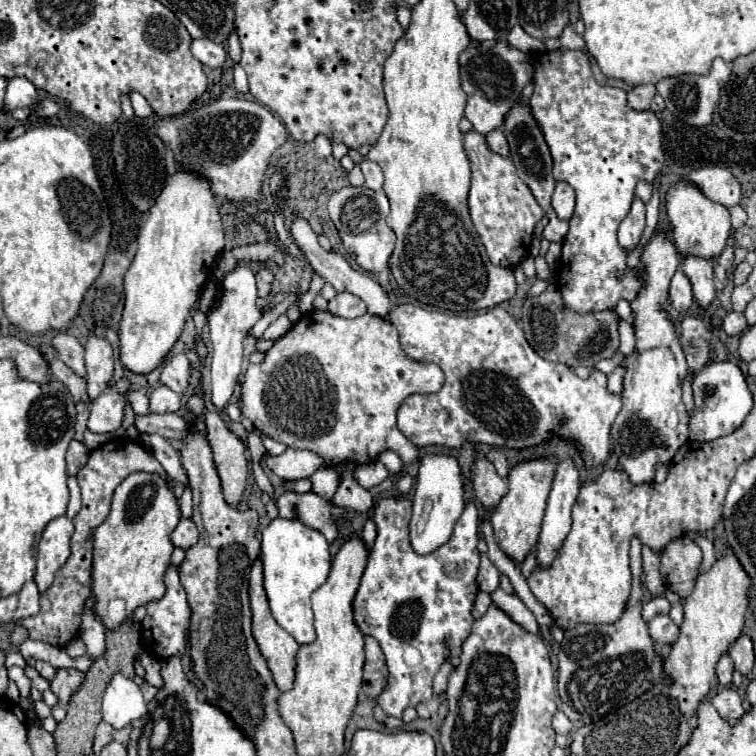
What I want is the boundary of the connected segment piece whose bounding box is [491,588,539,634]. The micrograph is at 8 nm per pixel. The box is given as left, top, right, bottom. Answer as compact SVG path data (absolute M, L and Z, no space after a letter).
M497 588L491 594L491 600L493 600L493 604L499 604L499 608L503 608L503 612L507 612L527 632L539 634L539 626L537 626L537 620L533 616L533 612L521 602L521 598L517 594L507 594L505 590Z

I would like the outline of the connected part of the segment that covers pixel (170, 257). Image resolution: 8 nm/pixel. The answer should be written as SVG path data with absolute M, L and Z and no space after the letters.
M175 170L169 174L161 194L155 198L155 204L149 210L149 218L137 238L135 258L125 274L125 308L119 324L119 354L121 364L127 370L147 374L163 362L179 338L189 310L197 302L203 284L211 276L215 258L225 246L223 236L223 220L219 214L219 202L211 190L211 182L205 176L189 170Z

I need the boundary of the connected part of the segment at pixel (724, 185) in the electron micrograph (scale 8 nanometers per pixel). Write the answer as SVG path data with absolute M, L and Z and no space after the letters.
M707 166L701 170L693 170L691 176L687 176L687 178L695 186L699 186L709 200L719 202L727 208L739 204L739 200L741 200L741 186L727 168Z

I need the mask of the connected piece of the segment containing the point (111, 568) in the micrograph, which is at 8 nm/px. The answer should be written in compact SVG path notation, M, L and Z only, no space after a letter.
M133 472L119 484L107 520L93 532L93 596L97 598L97 618L111 630L119 628L119 620L109 616L109 604L123 600L125 616L137 606L159 600L165 594L165 570L173 554L171 532L179 524L179 502L165 478L149 472Z

